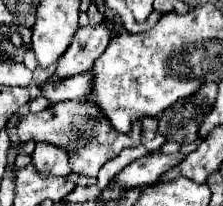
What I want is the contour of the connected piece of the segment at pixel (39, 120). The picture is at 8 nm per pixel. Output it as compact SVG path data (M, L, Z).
M80 99L80 101L64 101L64 103L54 103L50 107L46 107L40 113L28 113L24 117L18 119L18 137L20 141L46 141L58 147L64 147L66 151L72 153L72 169L74 173L86 175L86 177L96 177L100 167L114 159L116 155L120 155L122 149L126 147L136 147L140 145L140 133L142 133L142 125L140 121L134 121L134 129L126 135L116 133L108 119L100 115L100 111L90 105L88 101Z

